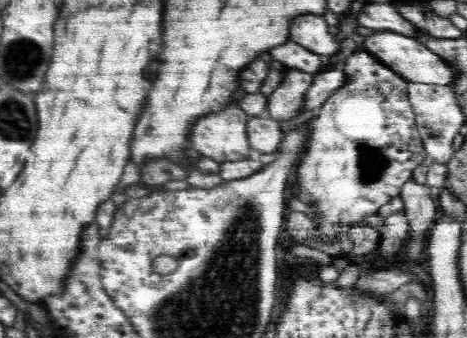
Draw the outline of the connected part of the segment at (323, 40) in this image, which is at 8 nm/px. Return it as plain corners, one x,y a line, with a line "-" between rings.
318,17
321,19
301,19
297,27
290,28
290,41
306,47
317,55
335,55
339,51
341,42
329,34
329,27
324,17

